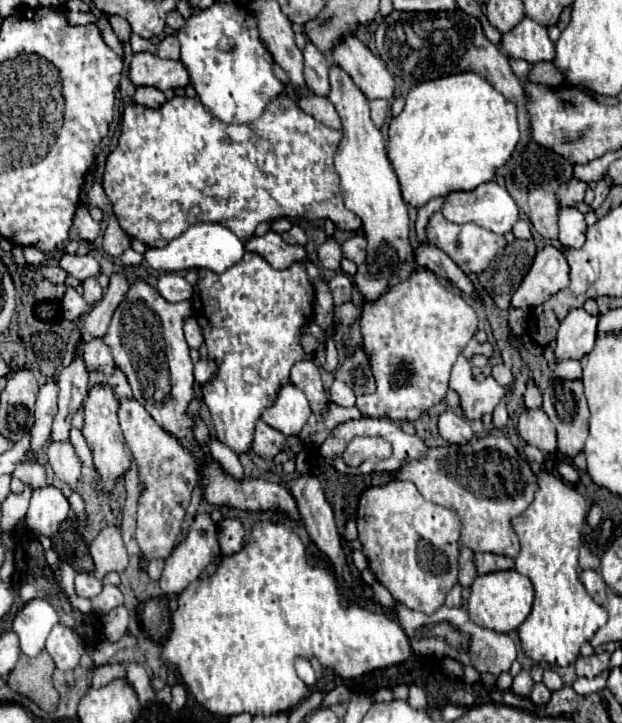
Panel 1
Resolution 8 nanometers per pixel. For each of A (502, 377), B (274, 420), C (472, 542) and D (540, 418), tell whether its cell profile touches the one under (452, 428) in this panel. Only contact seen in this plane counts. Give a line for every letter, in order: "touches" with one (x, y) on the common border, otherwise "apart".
A: apart
B: apart
C: touches (461, 444)
D: apart

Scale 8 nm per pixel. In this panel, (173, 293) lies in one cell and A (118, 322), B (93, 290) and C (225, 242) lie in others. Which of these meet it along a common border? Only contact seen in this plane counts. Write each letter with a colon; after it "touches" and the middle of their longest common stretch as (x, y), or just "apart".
A: touches (168, 300)
B: apart
C: touches (170, 271)

